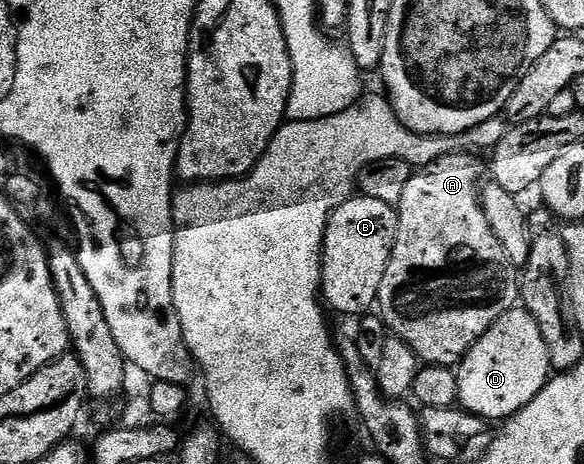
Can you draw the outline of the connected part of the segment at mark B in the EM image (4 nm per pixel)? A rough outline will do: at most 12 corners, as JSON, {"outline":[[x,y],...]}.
{"outline":[[362,193],[331,212],[322,298],[376,306],[399,212]]}

